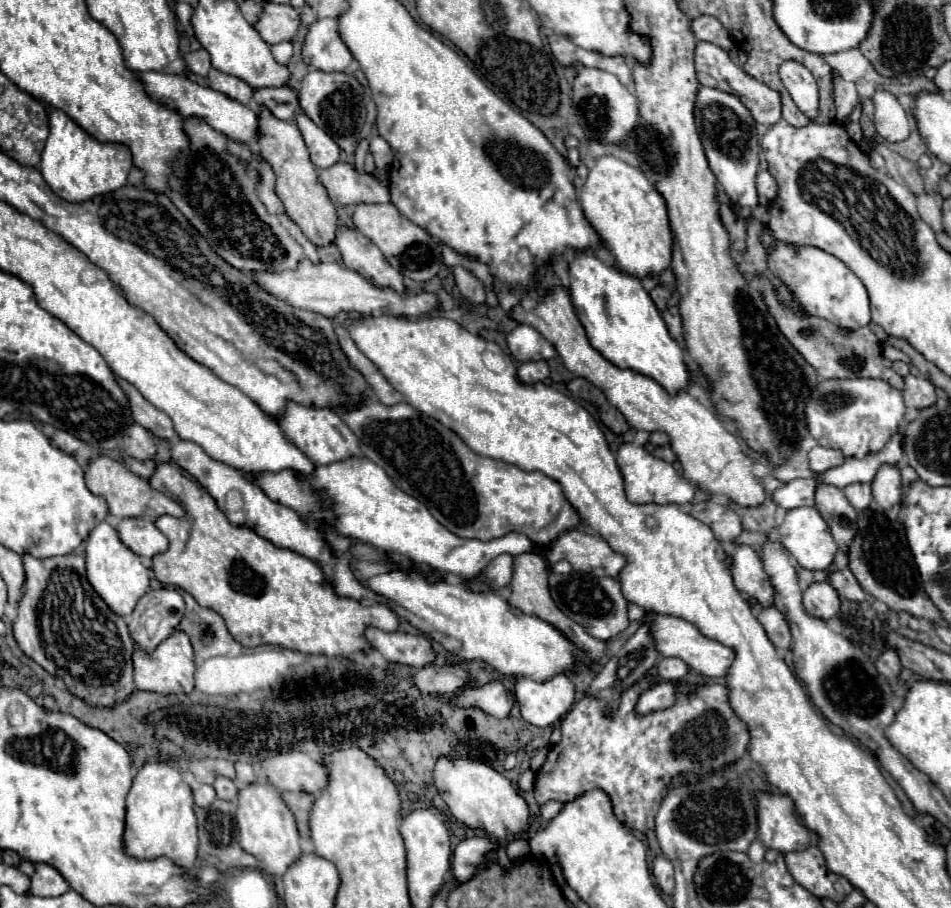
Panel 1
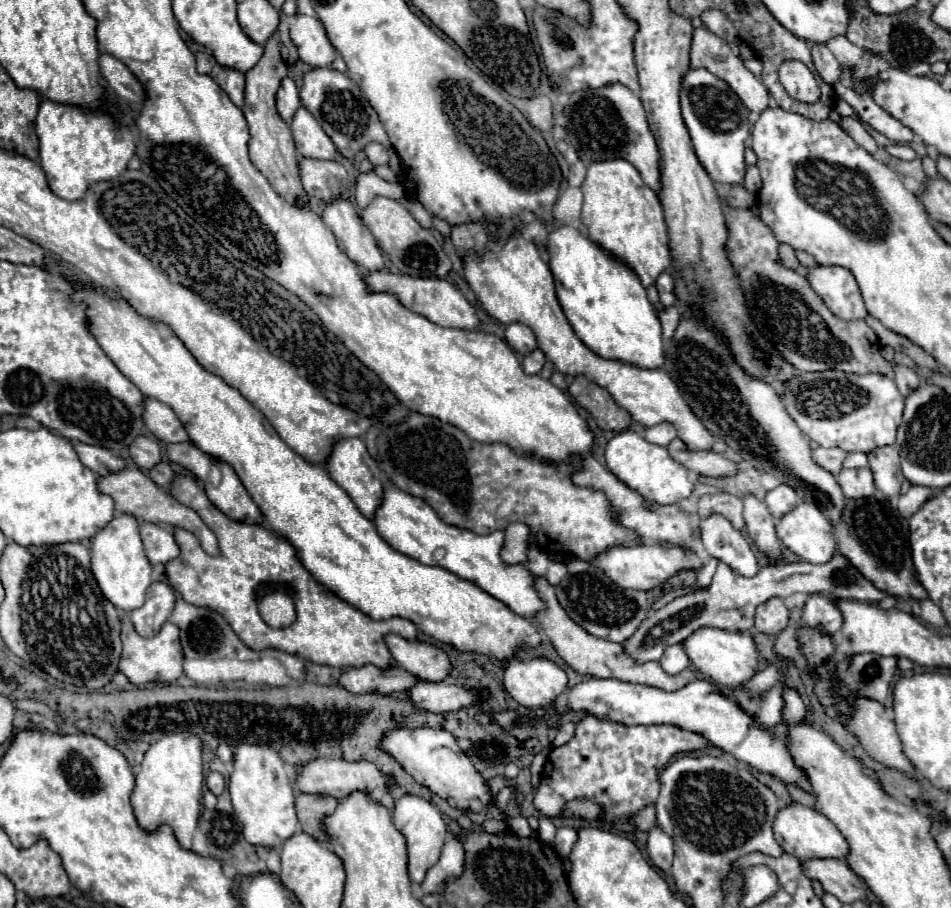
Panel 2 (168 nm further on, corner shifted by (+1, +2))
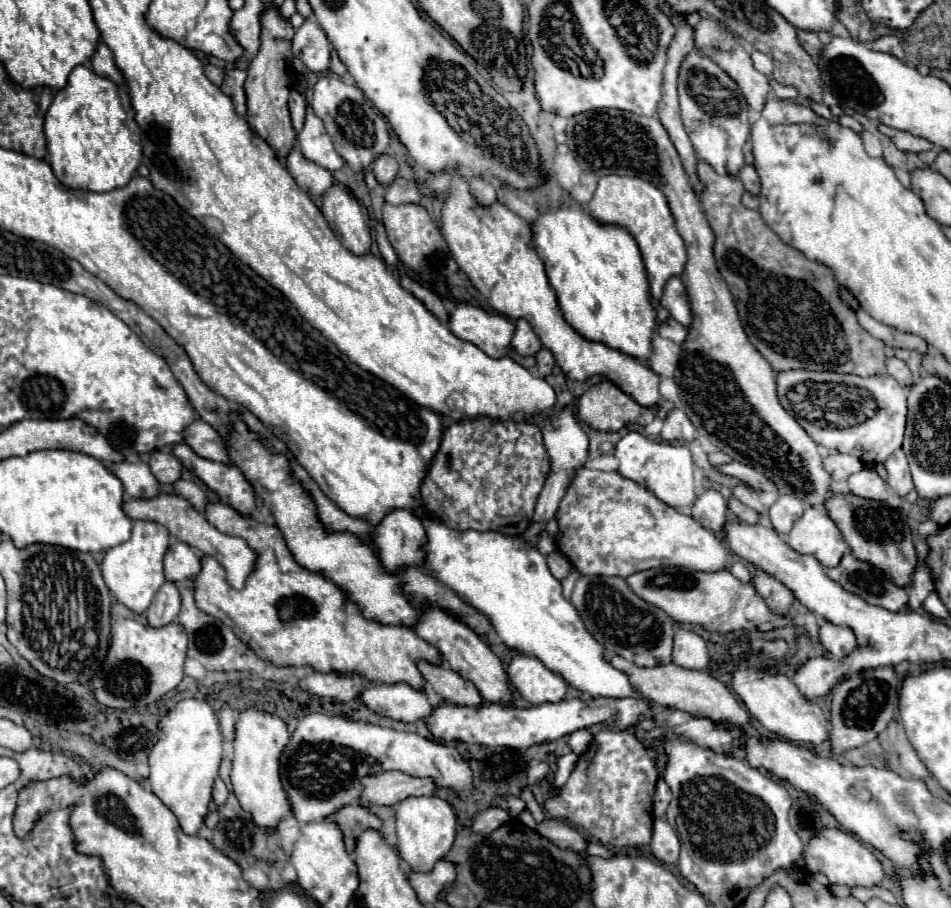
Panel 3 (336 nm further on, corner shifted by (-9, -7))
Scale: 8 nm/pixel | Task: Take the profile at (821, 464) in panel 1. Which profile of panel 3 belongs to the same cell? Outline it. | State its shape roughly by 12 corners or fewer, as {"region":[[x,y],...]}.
{"region":[[854,455],[824,457],[824,469],[834,481],[846,481],[864,469]]}

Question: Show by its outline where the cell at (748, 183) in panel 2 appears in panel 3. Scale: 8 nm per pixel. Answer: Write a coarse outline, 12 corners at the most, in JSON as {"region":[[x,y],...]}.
{"region":[[744,165],[738,177],[746,191],[760,191],[760,179],[752,165]]}

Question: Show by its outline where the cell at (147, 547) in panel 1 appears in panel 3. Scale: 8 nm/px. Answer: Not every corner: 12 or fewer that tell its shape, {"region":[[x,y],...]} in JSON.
{"region":[[174,541],[164,559],[166,581],[194,579],[200,555]]}

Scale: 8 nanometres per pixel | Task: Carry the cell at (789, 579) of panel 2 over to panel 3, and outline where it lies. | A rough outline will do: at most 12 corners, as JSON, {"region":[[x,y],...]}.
{"region":[[844,555],[828,575],[888,611],[908,607],[906,587]]}

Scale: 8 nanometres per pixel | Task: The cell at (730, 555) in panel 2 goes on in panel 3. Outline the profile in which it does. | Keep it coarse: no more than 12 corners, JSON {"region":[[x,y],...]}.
{"region":[[704,489],[692,517],[722,539],[728,521],[726,499]]}

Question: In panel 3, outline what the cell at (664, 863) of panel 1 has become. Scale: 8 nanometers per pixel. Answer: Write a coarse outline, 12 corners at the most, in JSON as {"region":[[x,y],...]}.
{"region":[[664,817],[654,819],[650,847],[664,863],[678,861],[680,841]]}

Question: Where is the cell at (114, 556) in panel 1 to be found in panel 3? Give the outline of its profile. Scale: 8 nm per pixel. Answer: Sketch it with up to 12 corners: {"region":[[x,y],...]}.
{"region":[[134,521],[132,537],[100,567],[116,601],[150,607],[166,581],[172,539],[164,525]]}

